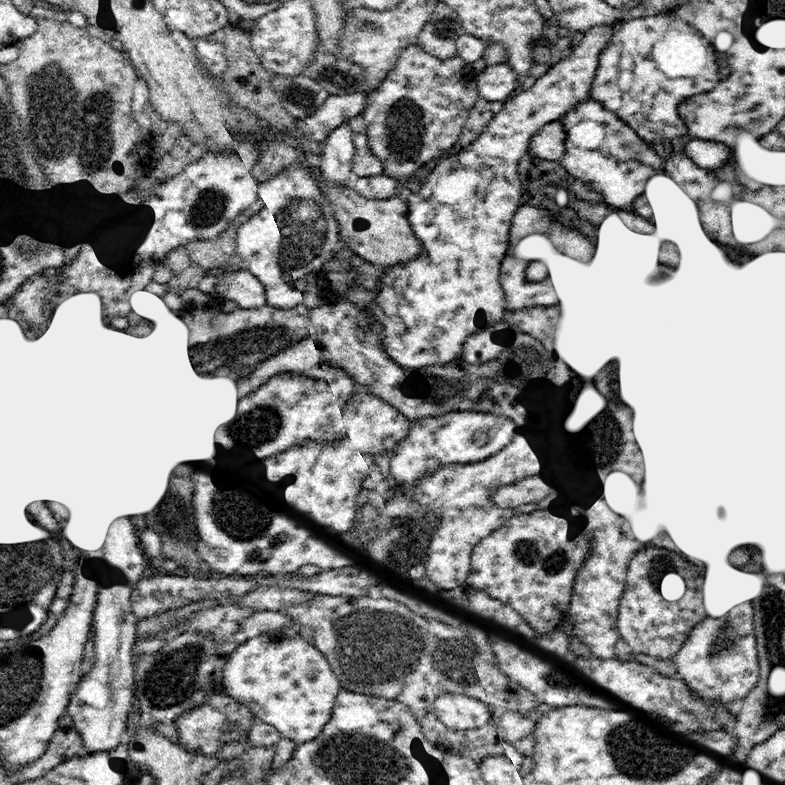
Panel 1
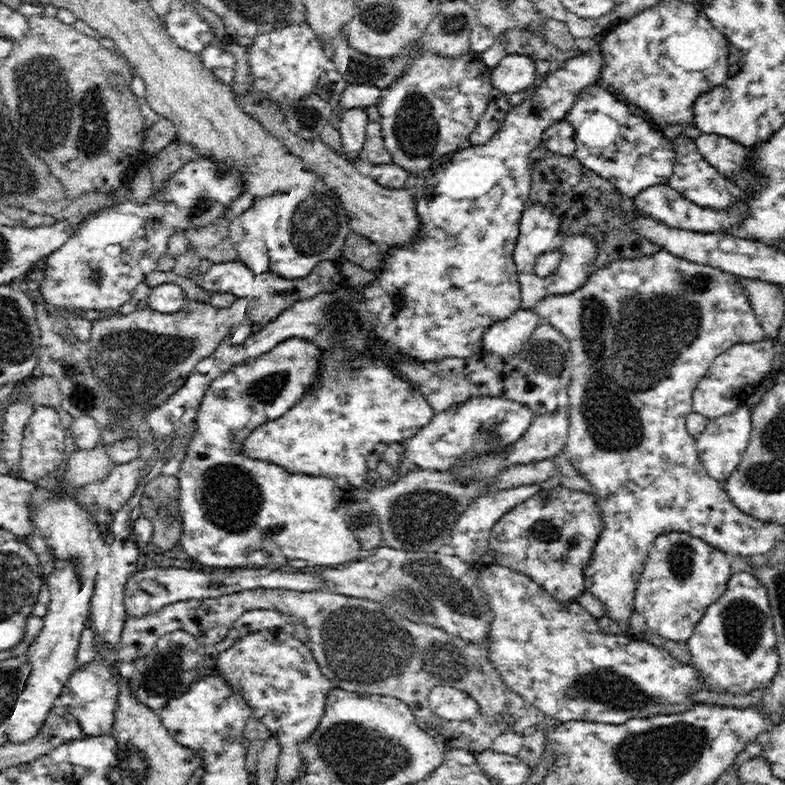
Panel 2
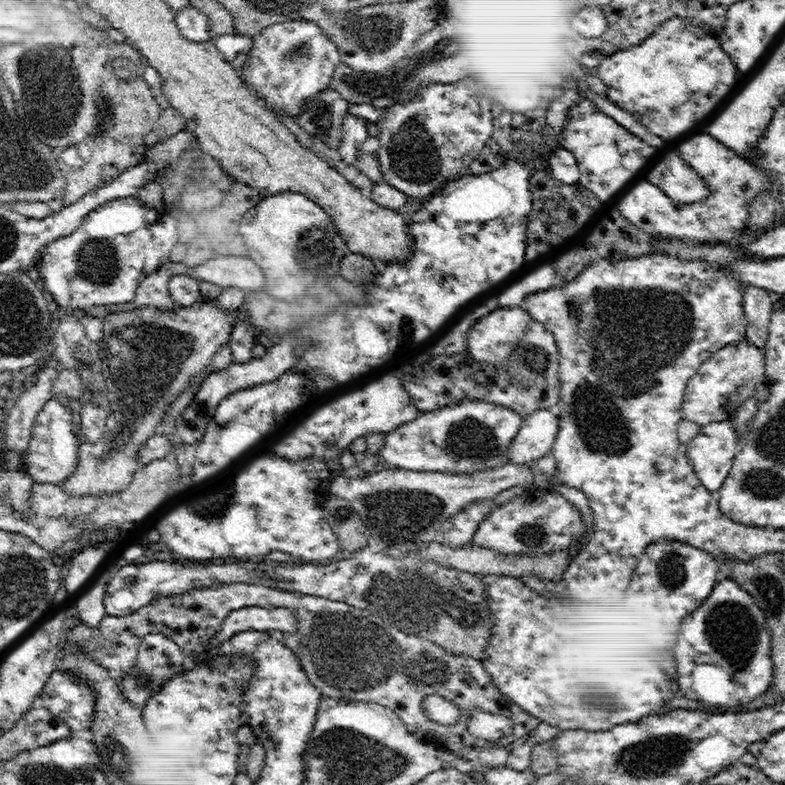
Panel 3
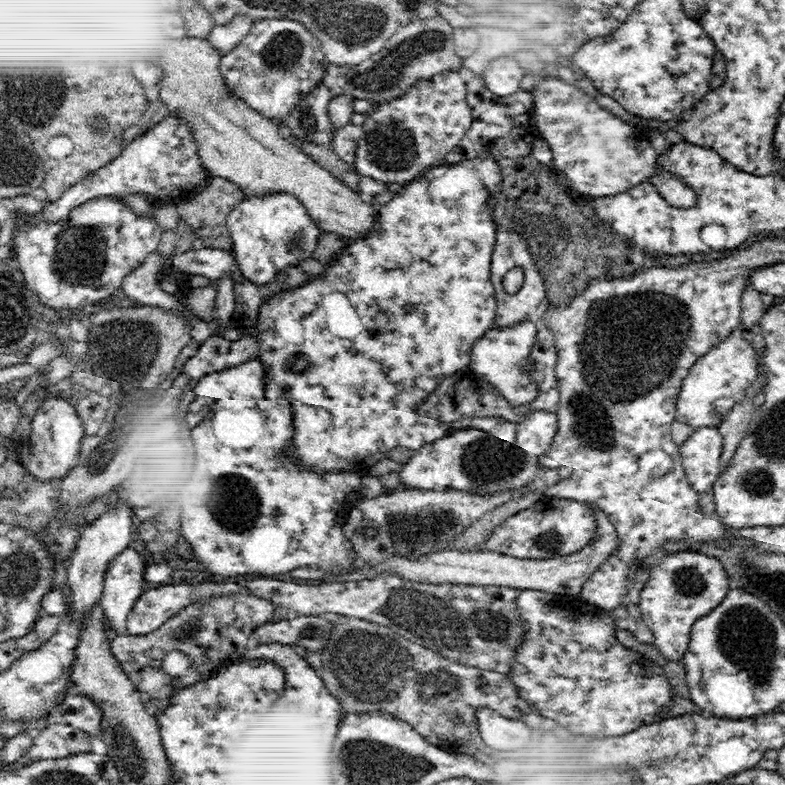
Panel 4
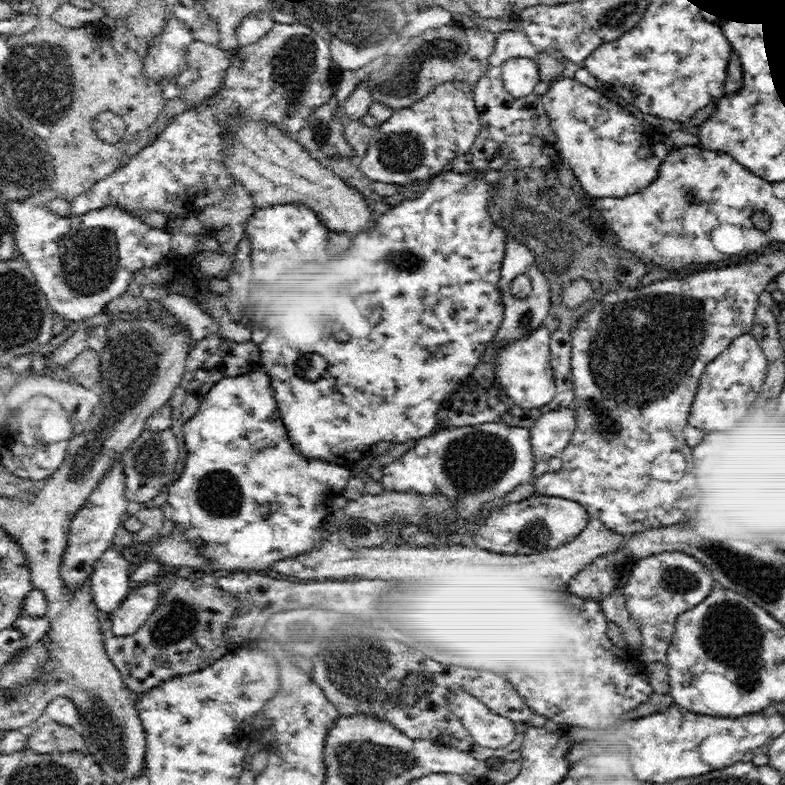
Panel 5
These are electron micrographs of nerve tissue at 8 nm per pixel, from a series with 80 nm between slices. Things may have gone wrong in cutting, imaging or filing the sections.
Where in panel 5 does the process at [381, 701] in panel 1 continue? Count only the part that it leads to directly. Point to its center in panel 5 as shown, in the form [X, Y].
[364, 756]

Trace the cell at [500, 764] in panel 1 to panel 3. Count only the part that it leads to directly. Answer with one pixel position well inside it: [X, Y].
[505, 782]

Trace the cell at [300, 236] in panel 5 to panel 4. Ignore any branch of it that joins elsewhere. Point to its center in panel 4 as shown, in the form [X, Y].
[270, 232]

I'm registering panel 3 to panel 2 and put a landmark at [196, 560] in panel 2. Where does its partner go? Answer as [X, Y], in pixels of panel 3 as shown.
[176, 556]

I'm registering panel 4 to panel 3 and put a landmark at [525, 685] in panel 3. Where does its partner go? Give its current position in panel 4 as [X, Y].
[542, 693]

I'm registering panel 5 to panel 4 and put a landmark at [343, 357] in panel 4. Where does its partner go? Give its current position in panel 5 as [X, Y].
[356, 360]

